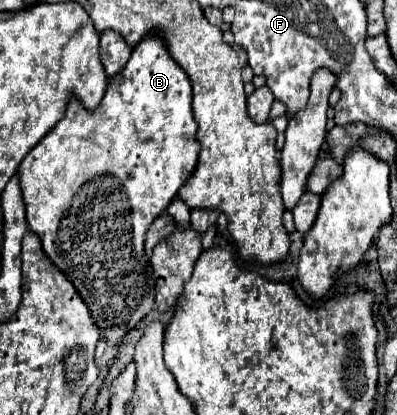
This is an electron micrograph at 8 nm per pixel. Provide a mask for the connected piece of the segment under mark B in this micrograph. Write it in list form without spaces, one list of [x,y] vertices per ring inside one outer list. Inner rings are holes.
[[[149,37],[139,43],[139,49],[133,49],[129,65],[109,83],[99,109],[89,113],[79,101],[71,101],[65,119],[19,165],[17,173],[29,229],[41,239],[51,263],[69,277],[87,303],[103,341],[111,345],[121,345],[127,331],[133,331],[155,307],[155,279],[145,255],[145,233],[195,171],[199,157],[199,143],[193,137],[195,129],[187,73],[171,61],[163,41]],[[101,177],[111,177],[111,185],[87,185]]]

